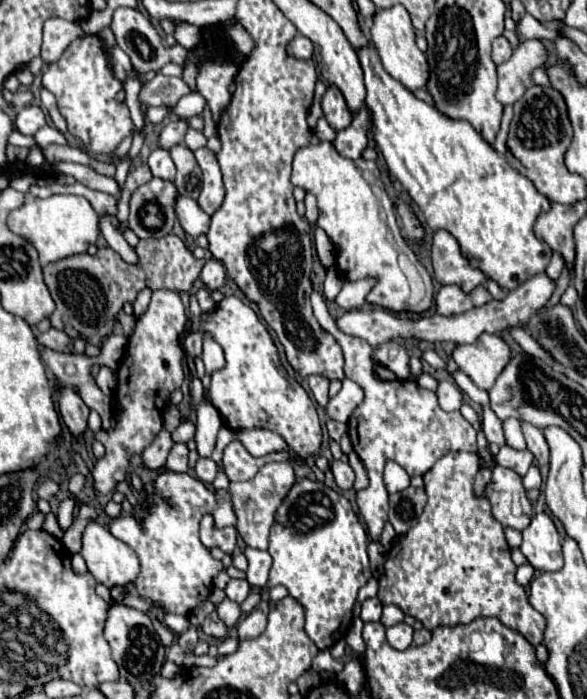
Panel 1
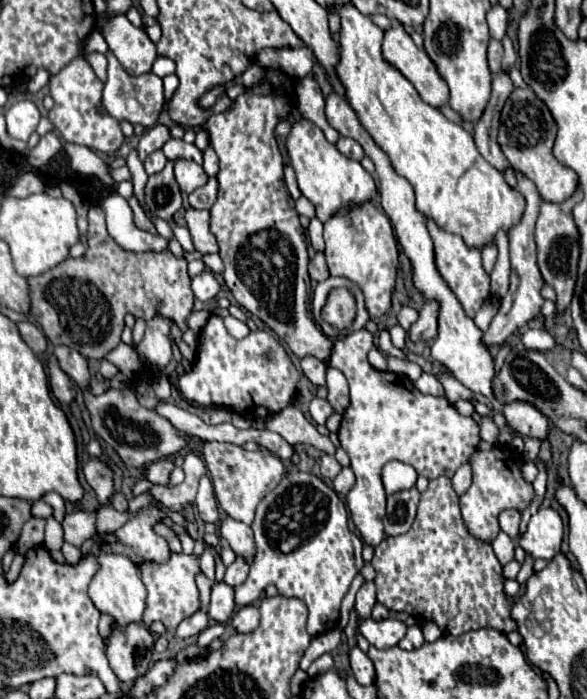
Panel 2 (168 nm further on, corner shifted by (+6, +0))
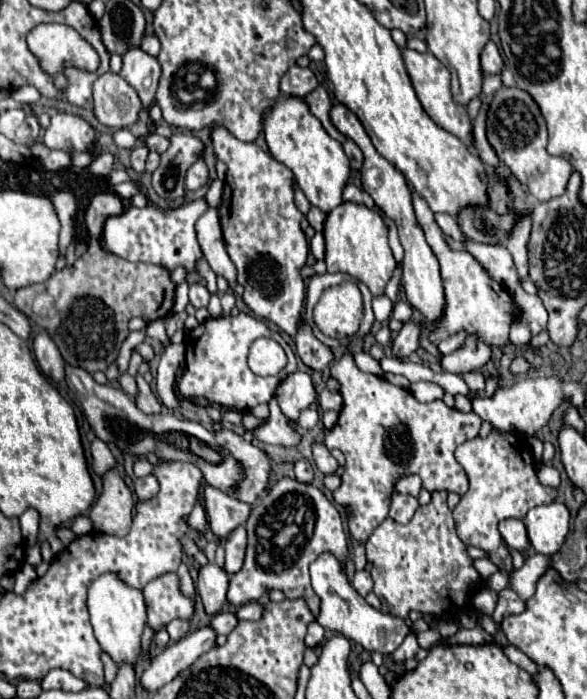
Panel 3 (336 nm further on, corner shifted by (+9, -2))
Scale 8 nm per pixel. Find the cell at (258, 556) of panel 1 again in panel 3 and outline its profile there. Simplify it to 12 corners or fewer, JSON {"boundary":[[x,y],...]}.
{"boundary":[[211,485],[203,487],[209,529],[227,539],[245,525],[251,507],[229,499]]}

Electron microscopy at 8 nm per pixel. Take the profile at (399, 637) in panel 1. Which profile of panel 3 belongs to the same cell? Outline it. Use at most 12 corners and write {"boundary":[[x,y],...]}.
{"boundary":[[329,553],[311,563],[317,621],[367,651],[393,653],[411,631],[369,607]]}

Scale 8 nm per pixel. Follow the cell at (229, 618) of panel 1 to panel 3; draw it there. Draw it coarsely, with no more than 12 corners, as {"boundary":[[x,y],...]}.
{"boundary":[[215,563],[201,567],[197,595],[207,615],[227,603],[229,575]]}

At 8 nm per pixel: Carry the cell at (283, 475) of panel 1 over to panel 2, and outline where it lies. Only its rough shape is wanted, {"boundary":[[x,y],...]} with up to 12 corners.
{"boundary":[[204,443],[216,499],[250,525],[286,475],[264,447]]}

